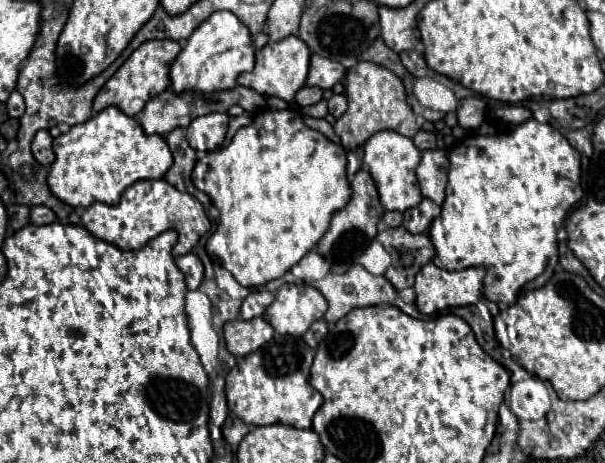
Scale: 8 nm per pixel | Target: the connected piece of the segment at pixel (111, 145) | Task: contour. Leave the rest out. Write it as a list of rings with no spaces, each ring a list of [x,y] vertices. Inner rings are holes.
[[[114,106],[54,138],[54,154],[48,188],[72,208],[88,208],[92,202],[118,204],[120,194],[136,180],[160,180],[172,166],[172,152],[164,138],[146,136],[134,118]]]

